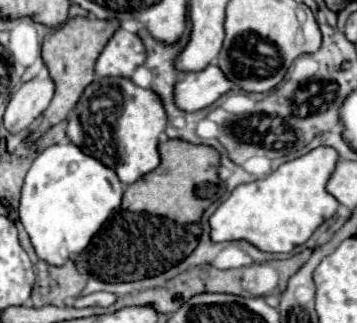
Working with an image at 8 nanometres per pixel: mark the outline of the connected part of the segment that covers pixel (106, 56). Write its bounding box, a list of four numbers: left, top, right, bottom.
[95,27,145,77]

